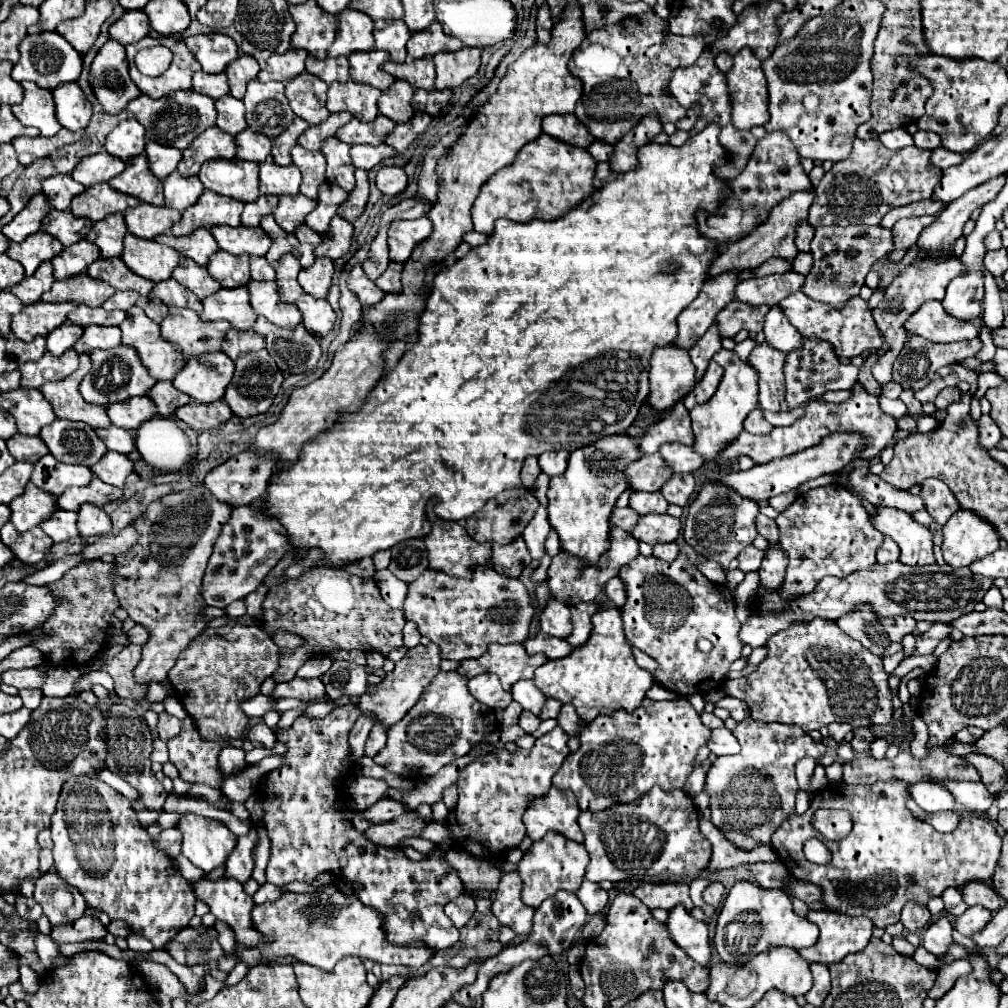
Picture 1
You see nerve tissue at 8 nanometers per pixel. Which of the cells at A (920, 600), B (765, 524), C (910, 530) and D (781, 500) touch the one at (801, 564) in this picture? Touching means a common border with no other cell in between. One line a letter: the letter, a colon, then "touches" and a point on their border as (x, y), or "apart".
A: touches (836, 576)
B: touches (778, 530)
C: touches (875, 528)
D: touches (790, 504)

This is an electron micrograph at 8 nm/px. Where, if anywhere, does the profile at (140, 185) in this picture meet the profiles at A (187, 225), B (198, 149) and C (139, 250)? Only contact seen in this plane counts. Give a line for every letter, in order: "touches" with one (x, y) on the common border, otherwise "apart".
A: apart
B: apart
C: apart

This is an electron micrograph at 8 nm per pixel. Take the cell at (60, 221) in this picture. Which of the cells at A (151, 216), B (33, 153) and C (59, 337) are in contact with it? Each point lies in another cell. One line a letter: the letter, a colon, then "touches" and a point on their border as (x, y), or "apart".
A: apart
B: apart
C: apart

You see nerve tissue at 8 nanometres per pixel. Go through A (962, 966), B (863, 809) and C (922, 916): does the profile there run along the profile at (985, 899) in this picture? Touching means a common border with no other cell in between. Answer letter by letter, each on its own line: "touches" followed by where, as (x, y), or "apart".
A: apart
B: touches (975, 880)
C: apart

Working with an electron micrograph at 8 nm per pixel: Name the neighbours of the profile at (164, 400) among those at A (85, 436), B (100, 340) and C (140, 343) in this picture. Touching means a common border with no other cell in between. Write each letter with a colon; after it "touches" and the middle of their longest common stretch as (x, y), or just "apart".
A: apart
B: apart
C: touches (164, 379)

